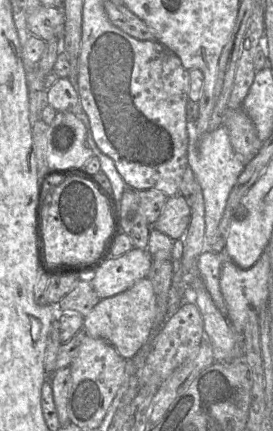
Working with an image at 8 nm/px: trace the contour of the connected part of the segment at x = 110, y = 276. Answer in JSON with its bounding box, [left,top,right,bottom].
[91,248,152,299]

